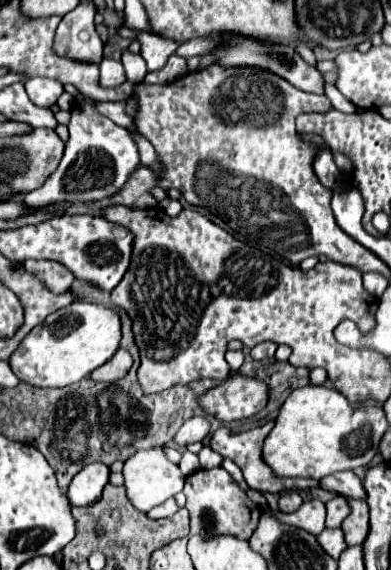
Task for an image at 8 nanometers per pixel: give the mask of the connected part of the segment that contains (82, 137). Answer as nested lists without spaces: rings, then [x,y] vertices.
[[[76,96],[76,106],[72,110],[72,118],[68,122],[68,130],[70,130],[70,138],[66,142],[66,150],[64,150],[64,156],[58,164],[58,168],[48,176],[48,180],[36,188],[34,192],[28,192],[24,196],[24,202],[28,206],[46,206],[46,204],[52,204],[52,202],[94,202],[94,200],[102,200],[102,198],[108,198],[108,196],[114,196],[126,182],[126,178],[130,176],[130,172],[140,164],[140,158],[138,158],[138,150],[136,150],[136,144],[134,140],[130,138],[128,130],[114,124],[112,120],[104,118],[102,114],[98,114],[90,102],[90,98],[86,96]]]

